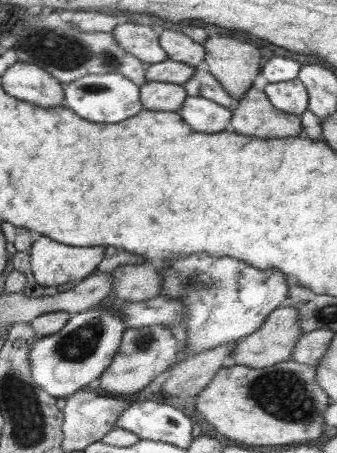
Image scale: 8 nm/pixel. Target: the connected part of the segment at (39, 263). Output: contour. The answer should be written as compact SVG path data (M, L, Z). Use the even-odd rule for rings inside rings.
M40 235L38 239L32 242L29 254L34 280L46 287L56 287L63 283L68 283L68 281L80 282L92 274L97 269L100 261L104 259L104 247L82 248L53 241L48 237Z

